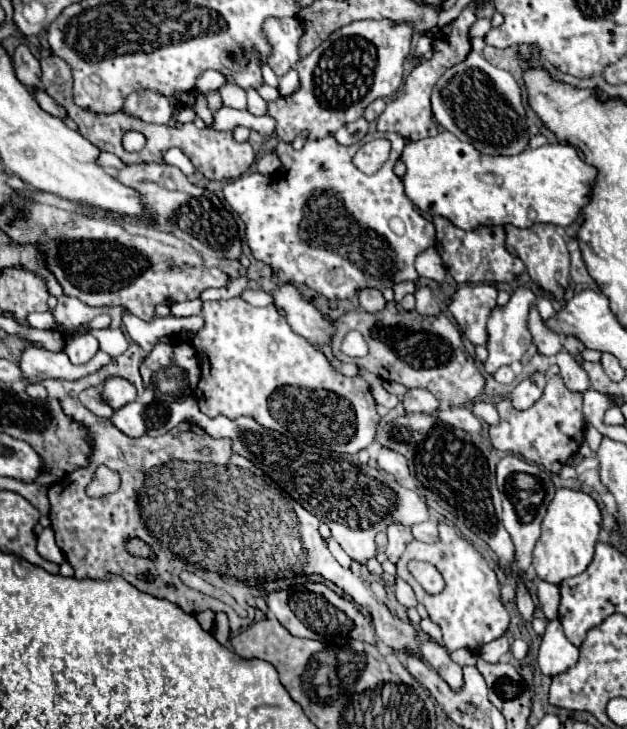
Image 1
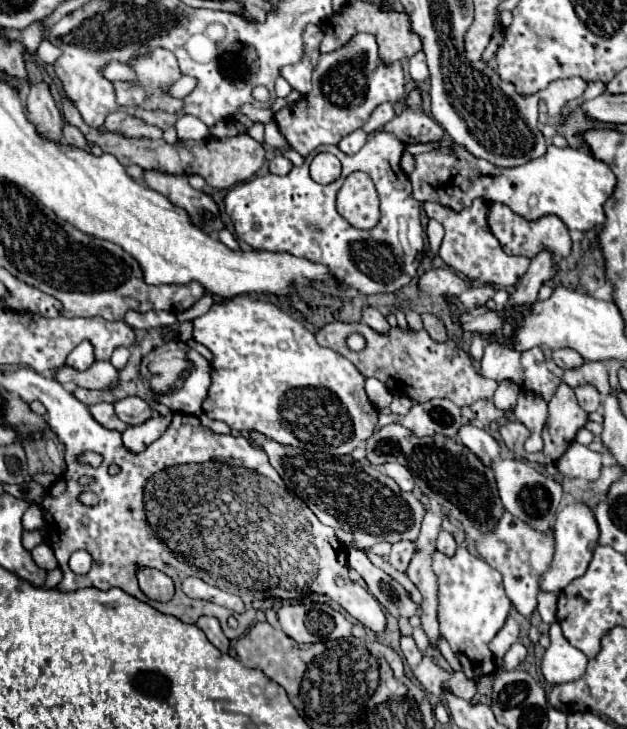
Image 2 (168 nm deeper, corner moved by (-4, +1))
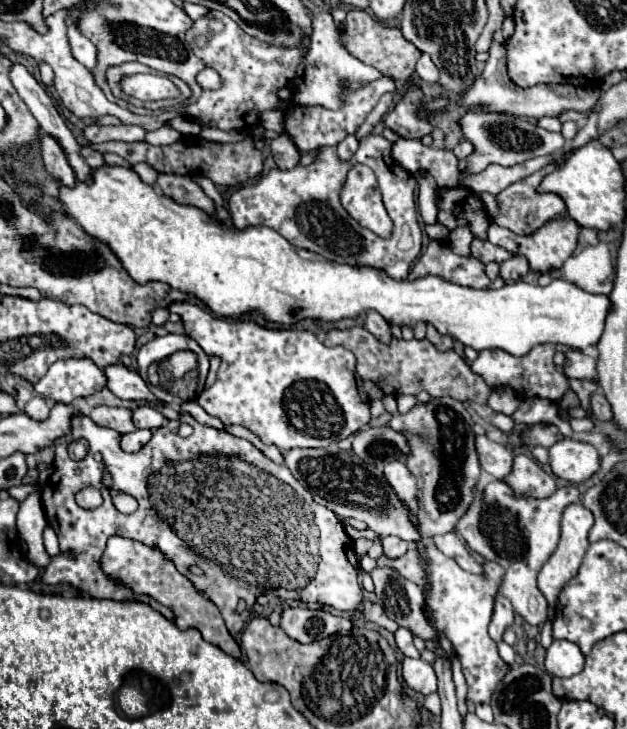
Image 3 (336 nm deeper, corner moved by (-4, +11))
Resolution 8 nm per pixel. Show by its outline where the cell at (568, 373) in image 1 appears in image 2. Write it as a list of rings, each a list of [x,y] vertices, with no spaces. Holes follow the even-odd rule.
[[[581,384],[581,386],[577,386],[575,388],[575,396],[577,396],[579,406],[585,412],[595,412],[599,408],[601,394],[599,394],[599,390],[593,384]]]

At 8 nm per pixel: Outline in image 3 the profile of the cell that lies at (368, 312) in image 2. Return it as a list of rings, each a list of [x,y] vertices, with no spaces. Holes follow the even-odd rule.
[[[367,312],[365,316],[365,328],[383,344],[391,342],[391,326],[383,320],[383,316],[379,316],[377,312]]]

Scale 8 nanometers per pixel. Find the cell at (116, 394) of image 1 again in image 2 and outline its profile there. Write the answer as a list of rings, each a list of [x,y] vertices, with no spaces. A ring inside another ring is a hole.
[[[129,396],[129,398],[117,400],[115,402],[115,412],[129,426],[135,426],[139,422],[145,422],[151,416],[149,404],[143,398],[139,398],[139,396]]]

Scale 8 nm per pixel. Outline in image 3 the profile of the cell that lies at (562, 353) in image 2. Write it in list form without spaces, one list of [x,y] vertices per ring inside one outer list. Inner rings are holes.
[[[569,350],[565,354],[565,376],[567,378],[577,378],[577,380],[597,380],[597,360],[583,354],[581,350]]]

